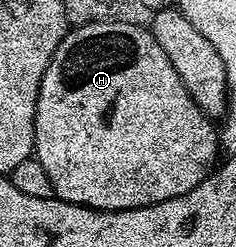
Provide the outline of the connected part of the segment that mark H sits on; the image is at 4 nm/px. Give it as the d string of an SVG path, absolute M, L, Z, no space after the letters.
M108 21L107 23L91 23L70 28L59 47L53 52L51 63L43 75L43 83L39 87L39 99L35 107L35 143L33 152L39 163L51 175L53 196L60 201L85 205L89 209L138 209L155 203L163 203L167 199L175 199L179 195L187 195L191 187L195 187L213 172L218 164L219 129L214 118L208 117L191 99L187 87L183 87L183 79L179 79L179 71L171 67L171 59L163 55L163 47L155 43L152 32L144 29L144 24L131 21Z

